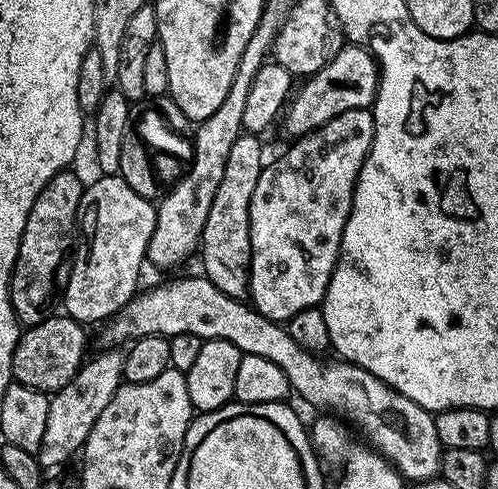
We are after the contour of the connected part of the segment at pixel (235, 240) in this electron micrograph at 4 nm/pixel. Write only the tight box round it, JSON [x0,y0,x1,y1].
[199,133,263,299]

